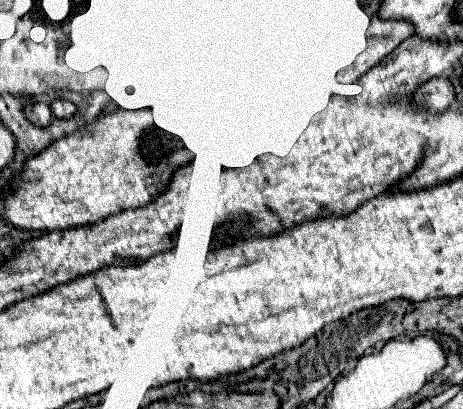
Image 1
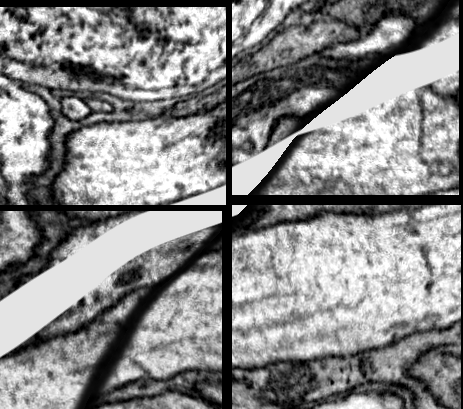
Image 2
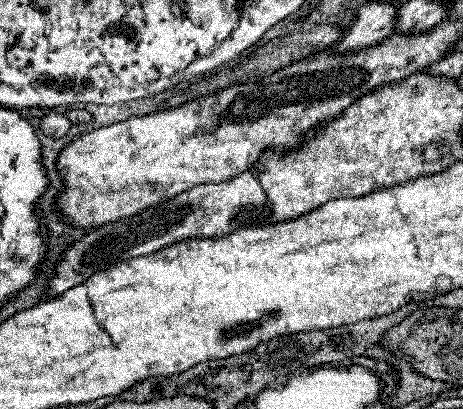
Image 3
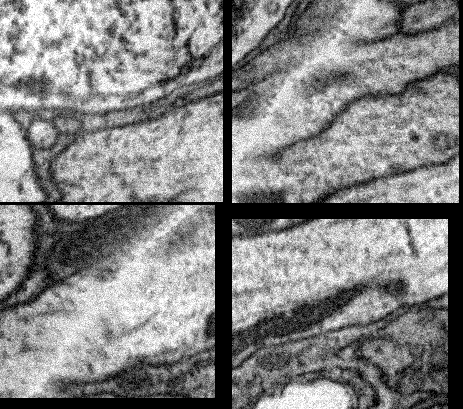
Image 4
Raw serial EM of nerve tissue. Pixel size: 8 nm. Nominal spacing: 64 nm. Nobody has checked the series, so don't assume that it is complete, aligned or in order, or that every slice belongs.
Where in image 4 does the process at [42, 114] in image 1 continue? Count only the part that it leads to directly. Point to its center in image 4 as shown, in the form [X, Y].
[40, 134]

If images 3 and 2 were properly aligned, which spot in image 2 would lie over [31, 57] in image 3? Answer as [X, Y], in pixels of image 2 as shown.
[61, 43]

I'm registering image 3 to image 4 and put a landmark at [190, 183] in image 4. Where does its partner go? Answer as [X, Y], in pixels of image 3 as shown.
[201, 180]

